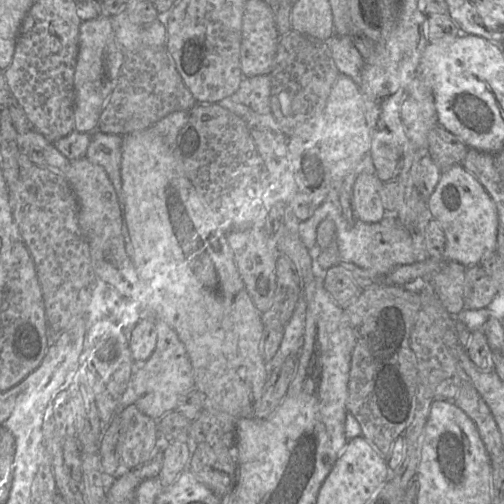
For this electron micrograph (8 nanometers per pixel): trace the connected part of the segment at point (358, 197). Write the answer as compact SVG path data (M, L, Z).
M358 174L351 197L354 217L366 223L379 222L384 214L381 191L382 181L376 174Z

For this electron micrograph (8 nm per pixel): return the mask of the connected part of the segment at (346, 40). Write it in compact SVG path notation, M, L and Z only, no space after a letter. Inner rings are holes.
M334 35L324 41L330 47L334 62L340 75L350 77L359 87L364 59L350 36Z

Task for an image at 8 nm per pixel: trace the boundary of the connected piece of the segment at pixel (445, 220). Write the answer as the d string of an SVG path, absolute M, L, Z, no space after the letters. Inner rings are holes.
M462 164L453 165L440 173L439 181L427 200L431 215L442 227L446 244L442 257L428 257L423 261L397 266L385 276L385 282L404 286L421 277L431 283L431 277L449 261L465 267L479 265L481 260L496 251L498 232L497 207L483 185Z

